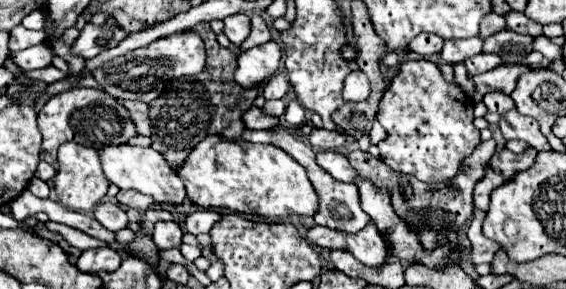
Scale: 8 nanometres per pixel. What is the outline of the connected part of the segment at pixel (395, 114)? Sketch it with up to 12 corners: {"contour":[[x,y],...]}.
{"contour":[[425,59],[399,65],[377,145],[395,171],[453,179],[481,141],[473,99]]}

